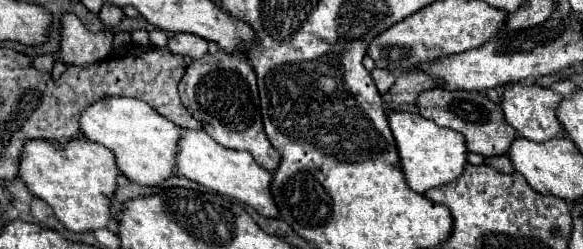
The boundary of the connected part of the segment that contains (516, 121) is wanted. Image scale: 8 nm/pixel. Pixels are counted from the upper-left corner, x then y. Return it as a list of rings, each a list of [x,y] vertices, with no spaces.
[[[505,86],[503,92],[503,112],[509,124],[519,132],[519,136],[535,142],[545,142],[551,138],[565,136],[561,122],[557,120],[557,104],[563,100],[561,94],[553,92],[551,88],[541,86]]]

